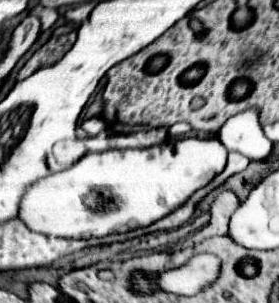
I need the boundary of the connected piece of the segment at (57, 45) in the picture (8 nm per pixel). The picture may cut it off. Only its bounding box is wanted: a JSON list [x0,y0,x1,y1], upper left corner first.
[17,32,75,80]

